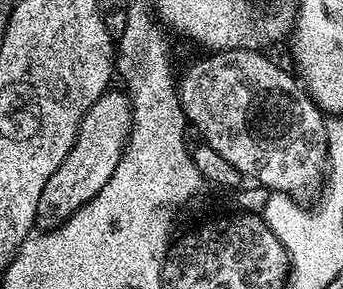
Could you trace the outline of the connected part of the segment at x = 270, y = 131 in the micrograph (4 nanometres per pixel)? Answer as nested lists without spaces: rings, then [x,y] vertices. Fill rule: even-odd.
[[[224,50],[222,52],[210,53],[207,57],[195,61],[183,74],[177,82],[177,93],[179,102],[182,104],[183,114],[188,118],[188,123],[203,136],[202,141],[215,152],[220,153],[225,160],[229,161],[237,168],[244,179],[260,182],[263,186],[268,186],[268,191],[278,192],[281,194],[290,194],[292,196],[300,196],[306,190],[318,191],[325,182],[325,171],[327,164],[327,145],[325,144],[325,124],[327,118],[324,111],[320,110],[311,98],[310,93],[306,89],[295,83],[295,78],[287,70],[282,70],[277,63],[271,58],[266,58],[267,54],[258,50]]]

